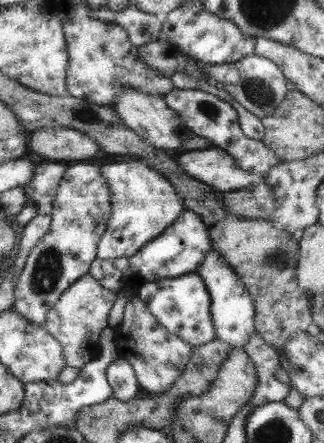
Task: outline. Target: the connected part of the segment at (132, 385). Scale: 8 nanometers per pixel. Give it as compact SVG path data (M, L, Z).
M119 357L113 360L106 369L109 385L113 390L113 398L122 402L130 401L138 394L138 381L132 365Z

